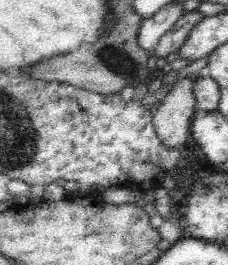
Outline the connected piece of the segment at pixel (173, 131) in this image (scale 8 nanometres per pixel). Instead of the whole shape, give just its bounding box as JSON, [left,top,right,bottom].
[153,76,198,149]

